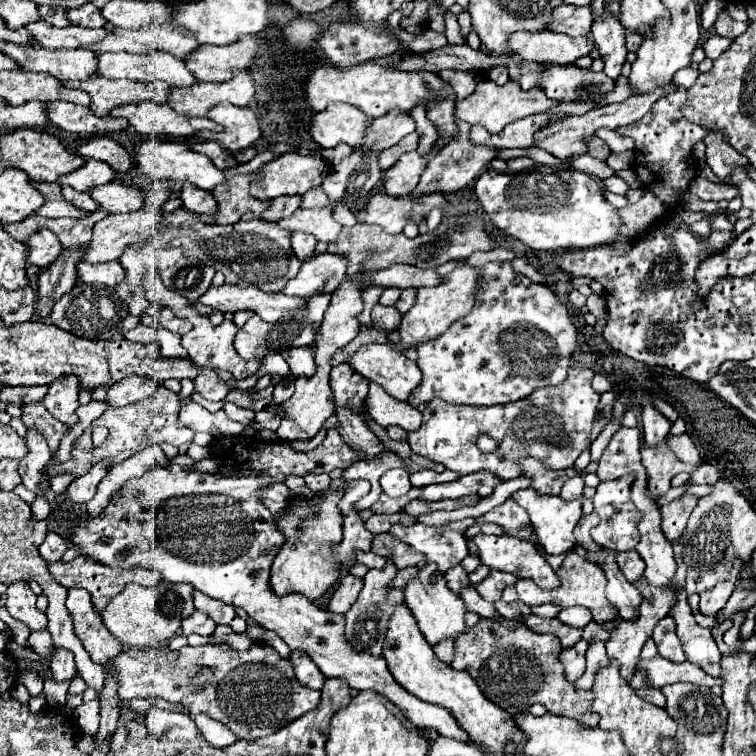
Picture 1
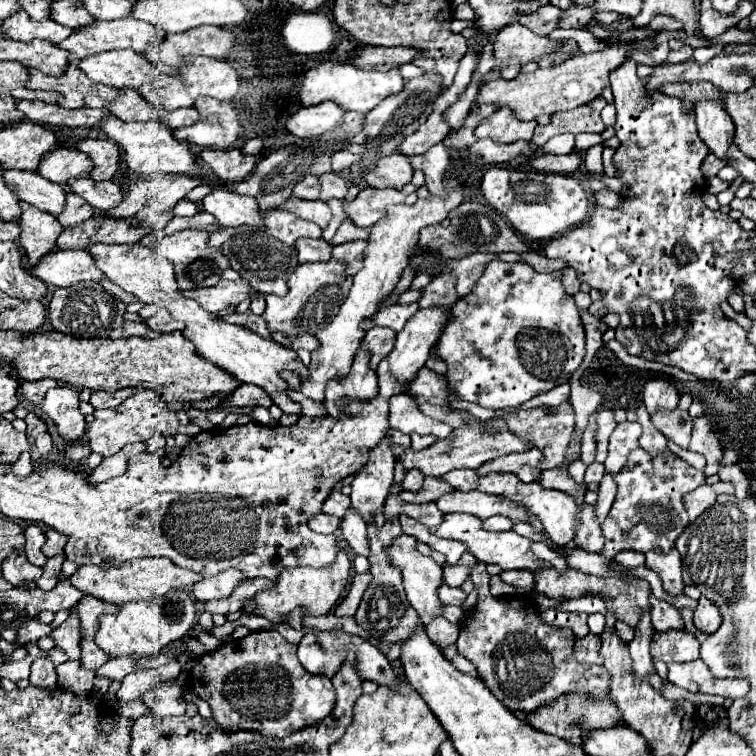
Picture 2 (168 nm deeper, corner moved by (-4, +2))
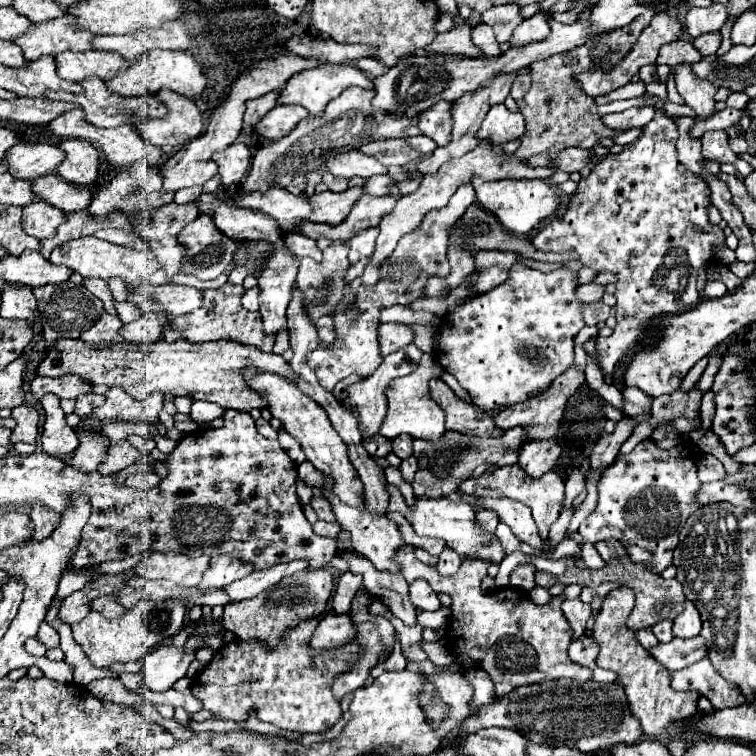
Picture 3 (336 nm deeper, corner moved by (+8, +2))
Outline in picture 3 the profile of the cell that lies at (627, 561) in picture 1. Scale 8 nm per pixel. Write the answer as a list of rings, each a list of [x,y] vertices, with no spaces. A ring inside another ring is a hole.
[[[602,540],[602,542],[596,542],[594,548],[602,556],[602,560],[610,560],[610,558],[618,558],[618,556],[626,554],[624,546],[618,540]]]

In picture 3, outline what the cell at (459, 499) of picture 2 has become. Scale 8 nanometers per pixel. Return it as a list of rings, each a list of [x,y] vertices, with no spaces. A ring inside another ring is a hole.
[[[480,498],[480,506],[484,506],[486,510],[494,510],[500,516],[500,522],[504,522],[506,526],[510,526],[510,530],[516,534],[518,540],[526,542],[528,546],[532,546],[534,550],[550,550],[550,540],[542,540],[538,536],[534,518],[530,514],[530,508],[520,504],[520,502],[512,502],[508,498]]]

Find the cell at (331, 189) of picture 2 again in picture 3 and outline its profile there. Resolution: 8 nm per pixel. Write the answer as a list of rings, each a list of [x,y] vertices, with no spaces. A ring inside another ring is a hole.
[[[324,172],[324,184],[326,184],[332,192],[344,192],[344,190],[348,188],[348,180],[336,178],[336,176],[328,174],[328,172]]]

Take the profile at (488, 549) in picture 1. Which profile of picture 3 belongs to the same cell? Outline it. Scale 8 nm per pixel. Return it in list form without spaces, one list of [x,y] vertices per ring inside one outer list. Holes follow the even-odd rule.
[[[420,496],[416,498],[416,504],[408,510],[408,522],[412,524],[414,532],[418,536],[432,536],[432,538],[442,538],[448,548],[456,550],[462,556],[478,556],[478,558],[488,558],[492,562],[502,562],[504,550],[494,534],[482,534],[476,524],[476,512],[470,504],[458,502],[450,496],[446,498],[428,498]]]

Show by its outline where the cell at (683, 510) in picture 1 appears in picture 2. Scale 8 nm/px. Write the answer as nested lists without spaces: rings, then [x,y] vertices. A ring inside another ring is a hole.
[[[718,482],[714,486],[704,484],[704,486],[688,492],[684,496],[684,506],[686,506],[686,512],[690,516],[690,522],[694,522],[706,508],[710,508],[714,504],[716,496],[718,494],[724,494],[724,492],[726,494],[732,494],[734,492],[734,486],[728,484],[728,482]]]

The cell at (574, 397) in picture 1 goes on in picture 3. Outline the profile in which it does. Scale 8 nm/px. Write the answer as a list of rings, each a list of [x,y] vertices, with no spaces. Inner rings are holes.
[[[400,434],[392,440],[392,448],[394,448],[394,454],[404,460],[412,454],[412,438],[408,438],[406,434]]]

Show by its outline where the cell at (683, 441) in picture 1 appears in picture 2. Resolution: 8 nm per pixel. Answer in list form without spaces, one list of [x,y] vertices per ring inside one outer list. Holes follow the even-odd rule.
[[[672,410],[668,414],[654,414],[652,416],[654,426],[674,444],[678,444],[680,448],[688,450],[690,444],[690,434],[692,434],[692,420],[688,416],[688,412],[680,412],[680,410]]]

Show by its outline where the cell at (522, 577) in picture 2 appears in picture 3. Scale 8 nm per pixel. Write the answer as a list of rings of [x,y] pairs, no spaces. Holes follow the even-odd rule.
[[[520,564],[514,568],[514,572],[510,574],[510,586],[514,588],[520,588],[524,592],[530,592],[536,582],[534,582],[534,574],[536,574],[536,568],[532,564]]]

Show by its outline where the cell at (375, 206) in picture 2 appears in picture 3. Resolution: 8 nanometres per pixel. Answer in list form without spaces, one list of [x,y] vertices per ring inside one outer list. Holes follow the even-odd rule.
[[[354,186],[340,194],[336,194],[336,192],[312,194],[308,200],[312,206],[312,214],[308,216],[306,222],[336,226],[336,224],[344,222],[344,218],[348,216],[348,212],[352,210],[352,206],[358,202],[358,198],[362,194],[364,194],[364,186]]]

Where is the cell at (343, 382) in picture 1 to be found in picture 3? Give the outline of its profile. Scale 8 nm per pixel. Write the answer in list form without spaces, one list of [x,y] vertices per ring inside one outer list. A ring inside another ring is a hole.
[[[382,324],[380,326],[382,356],[388,356],[388,354],[408,346],[408,342],[412,344],[412,340],[414,340],[414,332],[406,324]]]

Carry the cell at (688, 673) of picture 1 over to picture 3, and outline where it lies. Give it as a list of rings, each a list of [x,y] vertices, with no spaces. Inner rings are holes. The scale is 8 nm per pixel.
[[[700,660],[692,666],[686,666],[680,672],[672,674],[672,688],[674,690],[698,690],[702,696],[706,696],[716,710],[740,706],[746,702],[740,686],[724,680],[716,668],[712,668],[712,662]]]

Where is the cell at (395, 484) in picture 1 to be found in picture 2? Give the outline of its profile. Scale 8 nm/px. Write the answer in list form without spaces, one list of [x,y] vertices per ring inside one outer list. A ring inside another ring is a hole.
[[[410,470],[410,472],[406,474],[404,482],[402,482],[402,488],[404,488],[404,490],[410,490],[410,492],[416,492],[416,490],[420,490],[422,480],[424,480],[424,476],[422,476],[418,470]]]

